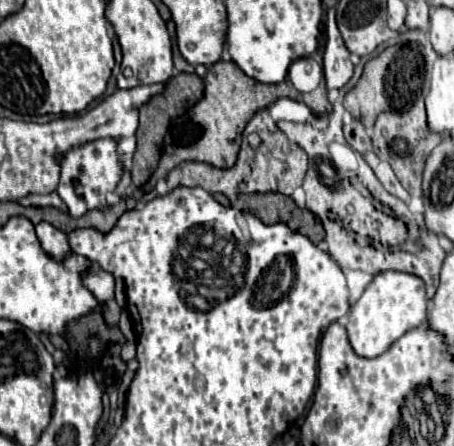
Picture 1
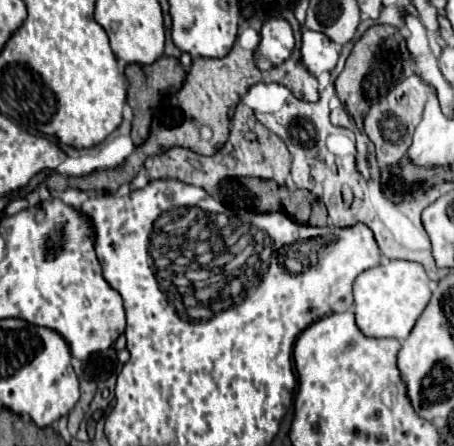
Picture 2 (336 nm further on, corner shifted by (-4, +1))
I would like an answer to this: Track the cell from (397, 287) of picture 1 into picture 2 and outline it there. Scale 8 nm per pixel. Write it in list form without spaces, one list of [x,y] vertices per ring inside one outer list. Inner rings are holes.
[[[393,260],[365,270],[353,284],[353,296],[355,320],[365,336],[405,340],[431,298],[429,276],[417,262]]]

